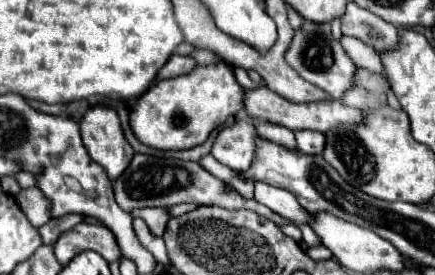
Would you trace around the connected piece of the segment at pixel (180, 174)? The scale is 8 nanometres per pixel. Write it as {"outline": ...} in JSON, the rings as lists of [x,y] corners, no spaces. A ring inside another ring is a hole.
{"outline":[[[135,154],[127,170],[115,180],[113,184],[117,204],[121,210],[131,212],[135,208],[147,208],[147,206],[173,206],[181,202],[195,202],[195,204],[217,204],[227,210],[237,210],[237,208],[247,208],[253,210],[275,224],[289,224],[289,220],[281,218],[279,214],[271,212],[267,206],[255,202],[255,200],[245,200],[237,190],[227,190],[225,184],[211,176],[207,170],[199,166],[199,162],[183,162],[175,158],[157,158],[157,156],[147,156],[147,154]]]}

